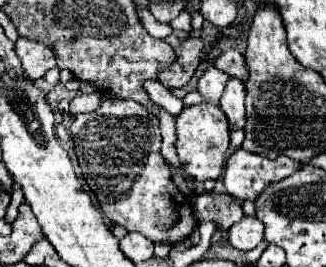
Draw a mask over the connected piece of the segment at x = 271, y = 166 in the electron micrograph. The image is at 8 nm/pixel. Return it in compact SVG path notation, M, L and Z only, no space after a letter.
M240 148L226 162L224 186L228 194L236 200L256 202L266 186L284 180L302 166L304 164L290 160L288 156L278 156L276 160L270 160L266 156L258 156Z

